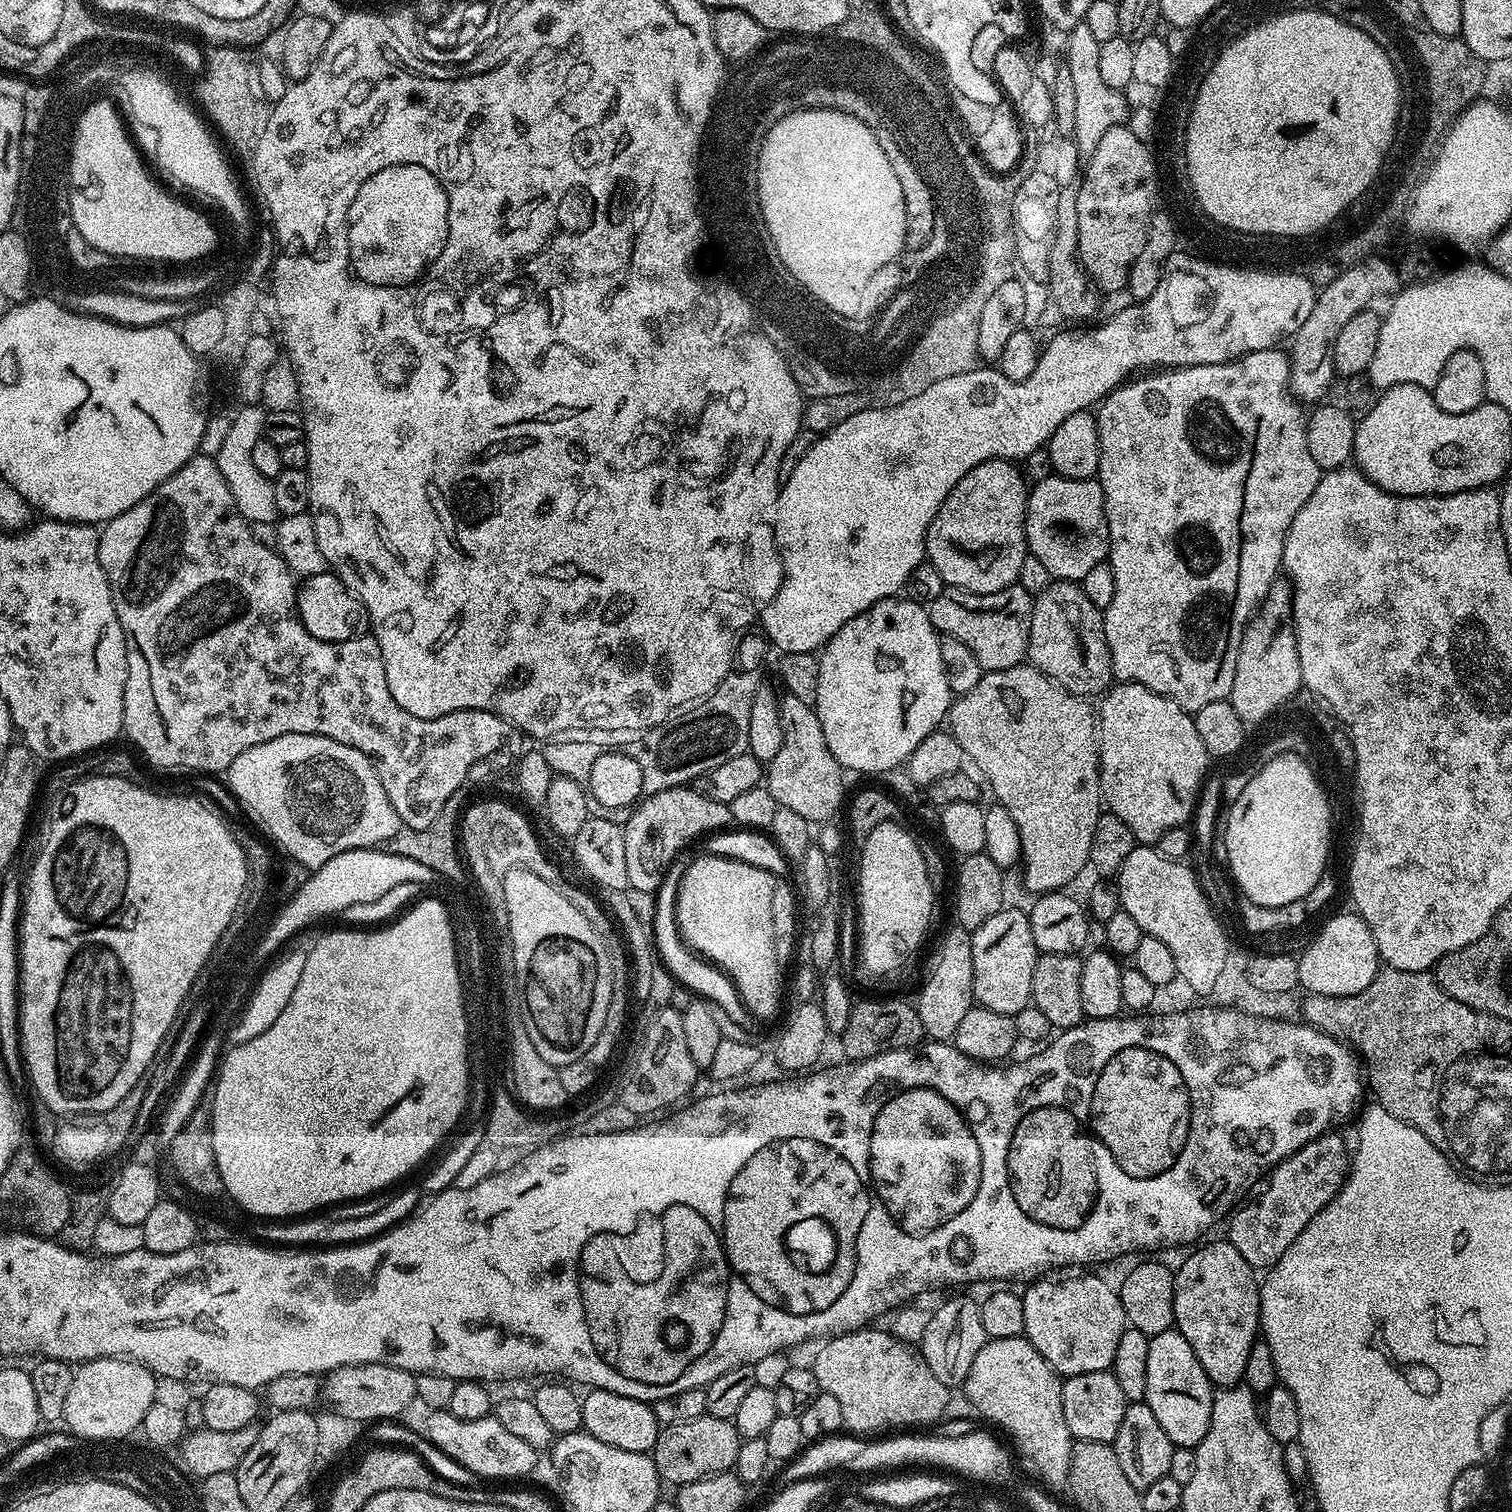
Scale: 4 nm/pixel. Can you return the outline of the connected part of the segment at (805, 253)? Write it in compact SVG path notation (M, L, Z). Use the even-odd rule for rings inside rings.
M800 112L800 116L784 120L766 139L764 157L758 161L756 190L777 254L813 301L828 307L832 311L829 313L837 317L852 318L852 308L860 304L862 280L876 278L880 264L888 256L900 253L898 233L904 232L900 184L896 184L892 168L884 164L876 140L856 120L848 120L848 116L836 116L836 112Z

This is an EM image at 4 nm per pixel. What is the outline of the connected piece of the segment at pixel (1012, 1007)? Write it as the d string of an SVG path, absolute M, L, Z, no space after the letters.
M1005 906L998 914L994 914L994 918L986 918L986 922L982 922L982 926L978 926L972 932L972 957L974 958L972 994L975 1003L979 1007L994 1010L994 1014L1006 1014L1013 1018L1023 1008L1029 1007L1032 998L1030 978L1034 975L1034 962L1037 955L1034 934L1030 934L1028 914L1023 907L1020 909Z

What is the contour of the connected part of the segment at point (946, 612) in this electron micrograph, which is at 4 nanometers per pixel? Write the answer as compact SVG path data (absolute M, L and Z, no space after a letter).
M1019 582L1012 584L1006 590L998 590L994 594L974 594L961 588L949 588L947 586L926 606L928 617L936 631L941 636L958 638L978 658L985 672L994 670L1006 670L1025 663L1028 654L1028 635L1030 634L1030 622L1032 621L1033 593L1027 592Z

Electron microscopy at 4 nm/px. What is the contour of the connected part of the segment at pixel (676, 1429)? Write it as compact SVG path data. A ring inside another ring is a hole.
M705 1414L690 1422L663 1425L650 1455L661 1481L679 1486L735 1469L741 1439L732 1420Z

